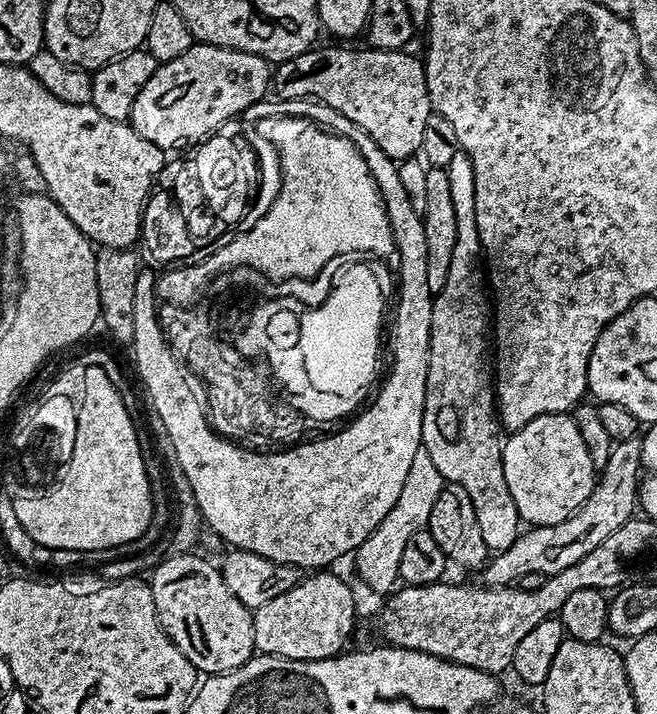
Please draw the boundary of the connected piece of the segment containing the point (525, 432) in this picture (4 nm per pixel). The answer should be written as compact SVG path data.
M536 415L503 441L506 486L519 515L527 517L529 525L554 524L567 518L597 485L598 469L591 462L580 426L568 416Z

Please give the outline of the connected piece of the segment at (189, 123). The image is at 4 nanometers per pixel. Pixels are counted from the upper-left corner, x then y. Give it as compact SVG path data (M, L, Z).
M196 42L186 54L165 60L154 69L134 102L130 124L155 148L180 148L187 140L200 142L213 135L223 120L246 111L268 88L270 92L270 64L264 57Z

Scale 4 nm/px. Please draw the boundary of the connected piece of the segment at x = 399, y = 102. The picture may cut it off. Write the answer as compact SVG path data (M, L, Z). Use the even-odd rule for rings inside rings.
M321 46L313 47L311 50L302 53L301 56L294 56L291 60L283 61L279 65L280 68L274 72L274 88L281 100L303 100L305 98L315 98L321 100L323 104L334 106L334 110L338 110L342 114L346 114L346 118L350 118L350 122L354 122L362 130L366 130L370 134L370 138L374 138L374 142L385 154L392 157L397 162L403 162L407 156L412 156L417 151L418 153L424 146L424 135L428 129L428 122L433 115L432 100L428 96L428 87L424 81L424 66L419 59L416 60L412 56L407 56L407 51L404 50L385 50L383 48L373 48L365 46L365 48L320 48Z

